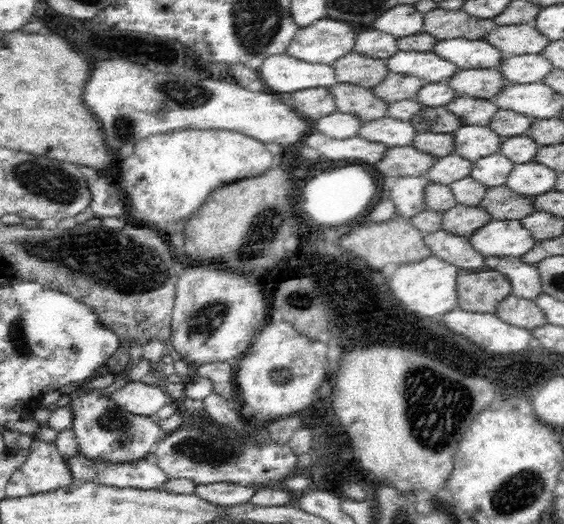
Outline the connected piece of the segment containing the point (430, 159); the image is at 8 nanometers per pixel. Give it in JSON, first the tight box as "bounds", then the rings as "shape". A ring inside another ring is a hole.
{"bounds":[375,145,438,176],"shape":[[[415,145],[389,147],[385,158],[375,167],[386,176],[423,176],[435,166],[438,156],[427,154]]]}

